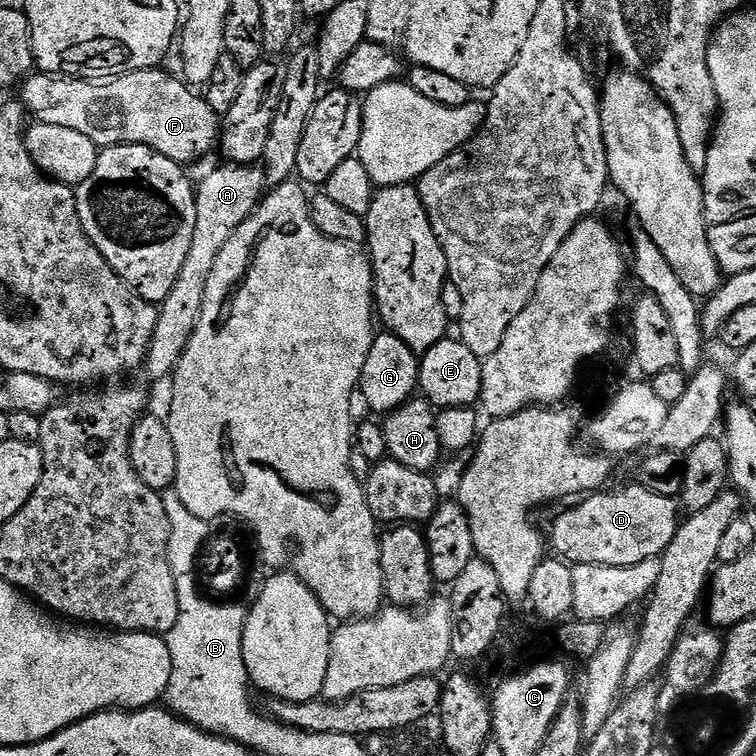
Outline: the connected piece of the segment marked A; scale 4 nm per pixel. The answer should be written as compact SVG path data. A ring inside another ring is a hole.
M221 163L221 168L216 168L204 181L199 181L196 188L196 209L198 210L198 222L194 226L194 242L190 244L190 254L186 258L186 266L182 266L182 274L178 276L178 282L174 284L174 290L159 305L160 320L156 324L152 347L146 361L146 369L154 379L160 380L163 376L171 377L180 364L182 354L190 342L190 338L196 333L196 327L200 321L200 315L204 309L206 298L206 286L210 282L210 274L214 270L214 262L218 262L218 254L230 242L230 238L251 218L252 213L259 209L266 195L266 173L263 167L250 164Z

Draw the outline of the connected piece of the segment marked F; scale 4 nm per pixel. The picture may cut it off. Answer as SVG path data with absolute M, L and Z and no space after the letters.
M159 67L147 68L146 70L138 70L137 72L127 72L124 76L115 77L114 82L97 82L94 80L79 80L73 76L58 76L51 72L37 71L35 74L29 75L27 79L23 81L22 87L18 92L18 99L21 104L24 105L25 110L28 112L29 117L35 123L49 124L50 126L62 126L69 130L76 130L81 134L93 140L93 142L101 149L111 148L114 144L145 144L147 148L154 149L158 154L162 154L166 158L170 158L175 164L181 166L188 166L191 160L200 160L207 154L211 148L217 147L220 133L222 131L221 117L216 115L215 110L208 105L207 99L203 95L200 96L199 91L193 90L179 75L171 76L168 72L160 72Z

